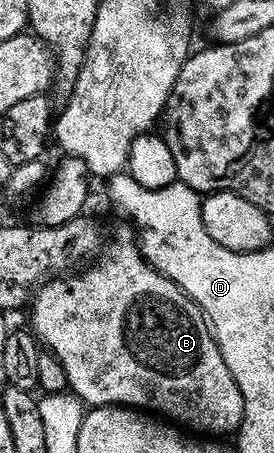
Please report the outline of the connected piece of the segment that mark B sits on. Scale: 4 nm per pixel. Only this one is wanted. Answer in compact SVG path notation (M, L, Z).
M131 226L128 227L117 229L116 236L113 237L112 244L108 247L108 255L101 254L91 265L85 266L75 273L65 274L63 277L49 278L35 288L30 299L30 307L32 303L32 325L30 325L32 335L61 363L68 383L67 390L76 395L81 403L89 408L126 407L139 409L141 412L163 417L165 420L171 421L173 424L179 425L200 437L224 437L220 435L230 434L229 436L231 436L233 433L239 432L244 420L242 393L238 389L230 369L226 369L226 361L218 349L216 338L212 335L212 329L208 325L204 310L177 283L170 281L170 277L166 277L160 271L155 271L144 260L144 254L140 252L137 232Z

